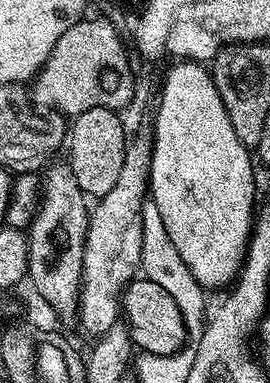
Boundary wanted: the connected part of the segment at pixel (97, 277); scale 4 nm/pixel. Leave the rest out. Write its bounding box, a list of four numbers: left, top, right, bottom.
[76,131,154,338]

